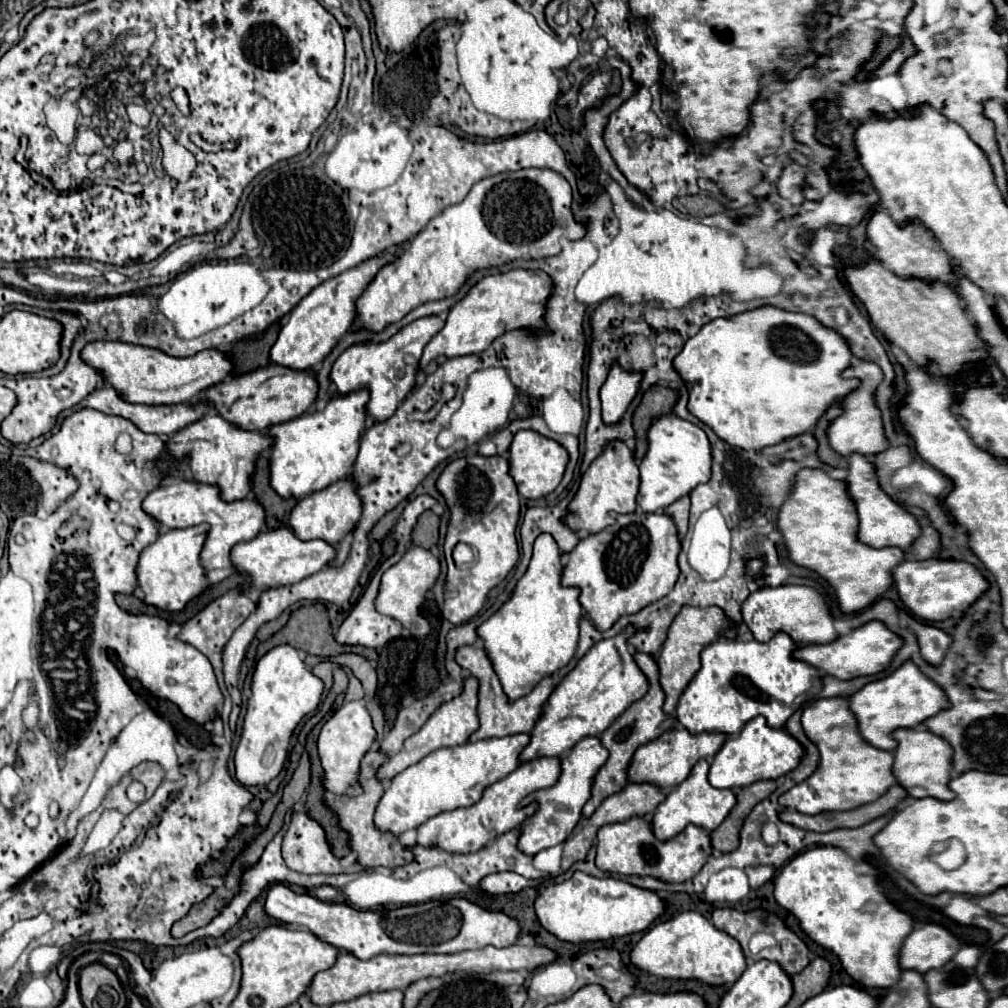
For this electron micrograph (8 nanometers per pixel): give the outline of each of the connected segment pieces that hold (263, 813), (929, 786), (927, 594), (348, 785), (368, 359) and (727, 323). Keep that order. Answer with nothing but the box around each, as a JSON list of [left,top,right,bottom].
[[257,795,279,827],[893,727,955,801],[893,557,989,621],[319,701,377,795],[331,315,445,421],[673,305,859,451]]

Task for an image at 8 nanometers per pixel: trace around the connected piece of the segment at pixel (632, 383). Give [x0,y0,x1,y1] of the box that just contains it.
[601,363,643,425]

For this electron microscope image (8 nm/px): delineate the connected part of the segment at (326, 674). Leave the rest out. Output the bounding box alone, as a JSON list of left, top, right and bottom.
[311,661,333,691]

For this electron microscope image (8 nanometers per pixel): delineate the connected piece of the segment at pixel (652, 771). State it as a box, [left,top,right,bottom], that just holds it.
[629,727,727,789]

